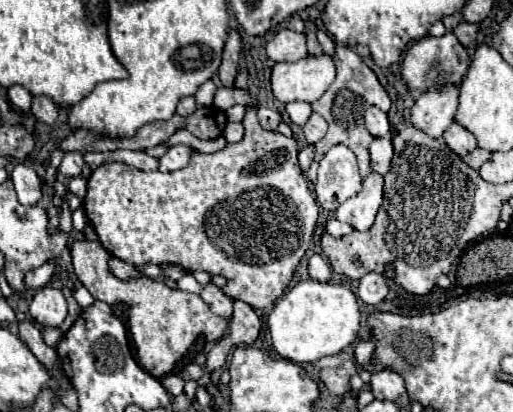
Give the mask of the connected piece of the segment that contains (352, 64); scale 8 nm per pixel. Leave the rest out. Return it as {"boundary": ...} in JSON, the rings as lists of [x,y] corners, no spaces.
{"boundary":[[[336,46],[334,52],[334,62],[336,62],[336,80],[334,84],[324,92],[324,96],[316,102],[312,102],[312,110],[320,116],[326,118],[328,122],[328,132],[322,140],[318,140],[316,152],[322,156],[324,152],[328,152],[328,148],[336,146],[336,144],[346,144],[358,158],[360,162],[360,172],[362,176],[370,174],[370,142],[374,140],[374,136],[366,130],[364,126],[364,112],[370,106],[378,106],[382,111],[388,112],[391,108],[390,96],[384,90],[384,86],[378,82],[376,74],[362,62],[362,58],[352,52],[348,46]]]}

